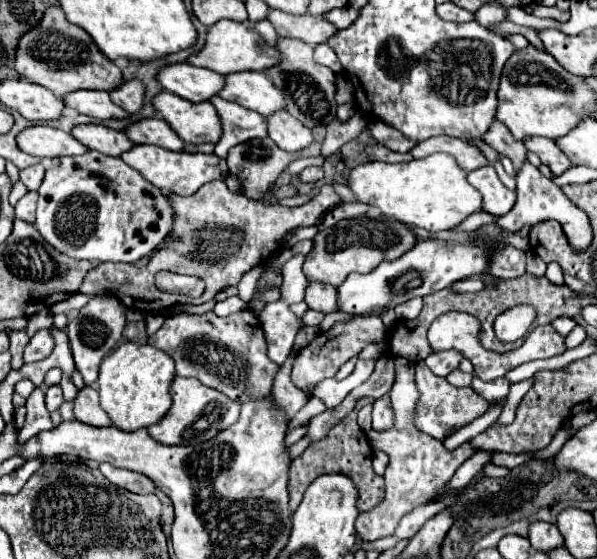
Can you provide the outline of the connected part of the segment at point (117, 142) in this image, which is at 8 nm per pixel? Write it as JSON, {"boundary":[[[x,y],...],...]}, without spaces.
{"boundary":[[[100,124],[76,126],[72,130],[72,136],[78,142],[82,142],[88,150],[96,150],[102,154],[106,152],[108,156],[120,156],[134,146],[134,142],[130,142],[130,138],[126,138],[124,132],[118,132]]]}

